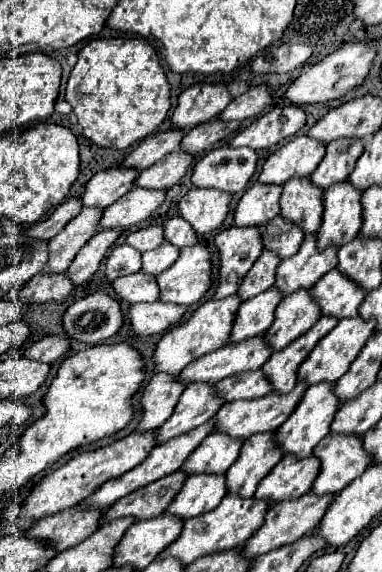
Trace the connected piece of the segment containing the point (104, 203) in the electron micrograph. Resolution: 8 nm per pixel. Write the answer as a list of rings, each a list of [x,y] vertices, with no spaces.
[[[111,168],[95,174],[87,184],[85,192],[81,194],[81,202],[85,208],[109,208],[115,200],[127,194],[133,188],[135,170],[129,168]]]

